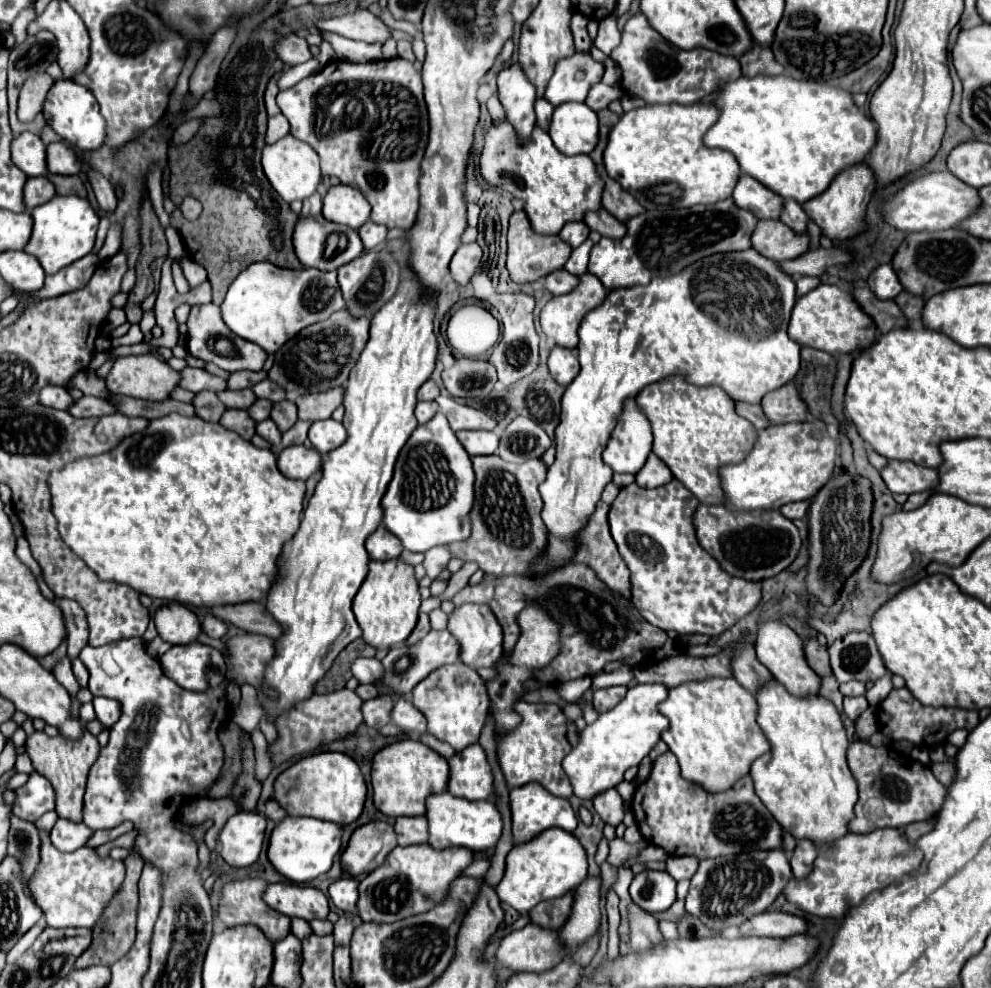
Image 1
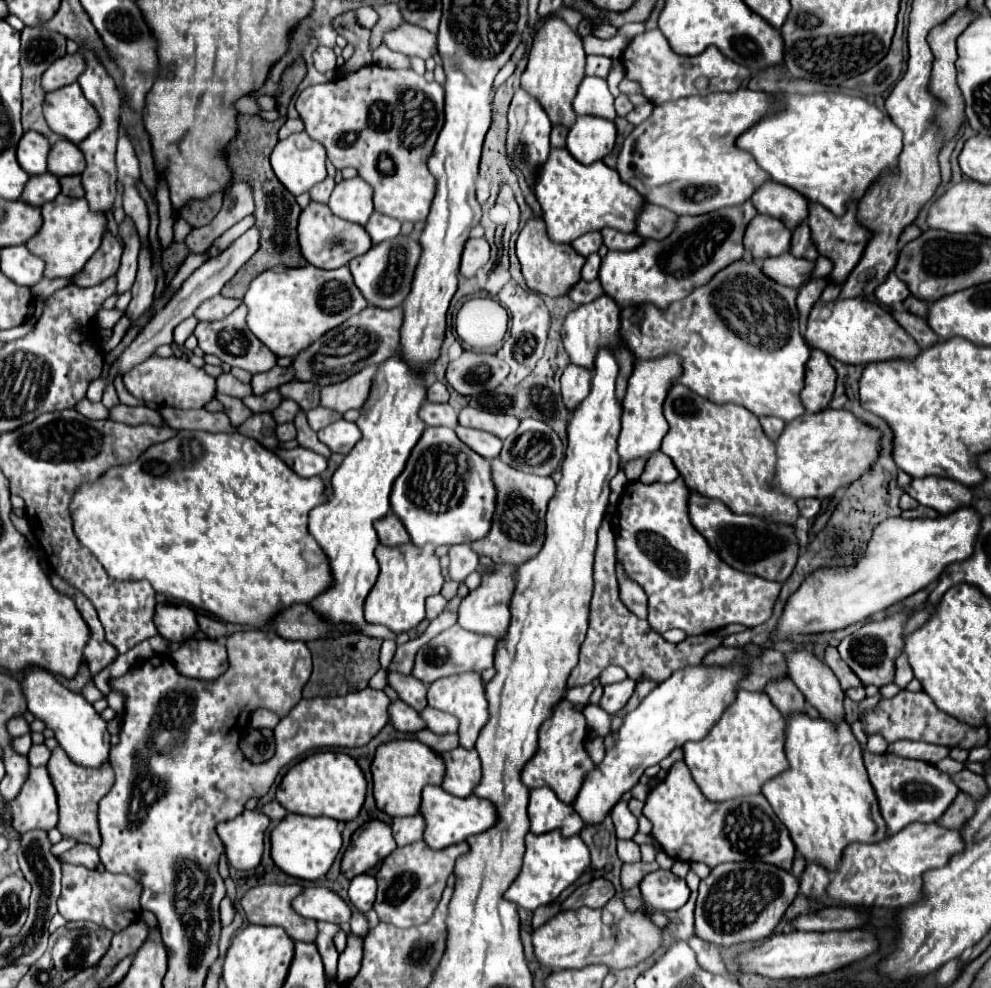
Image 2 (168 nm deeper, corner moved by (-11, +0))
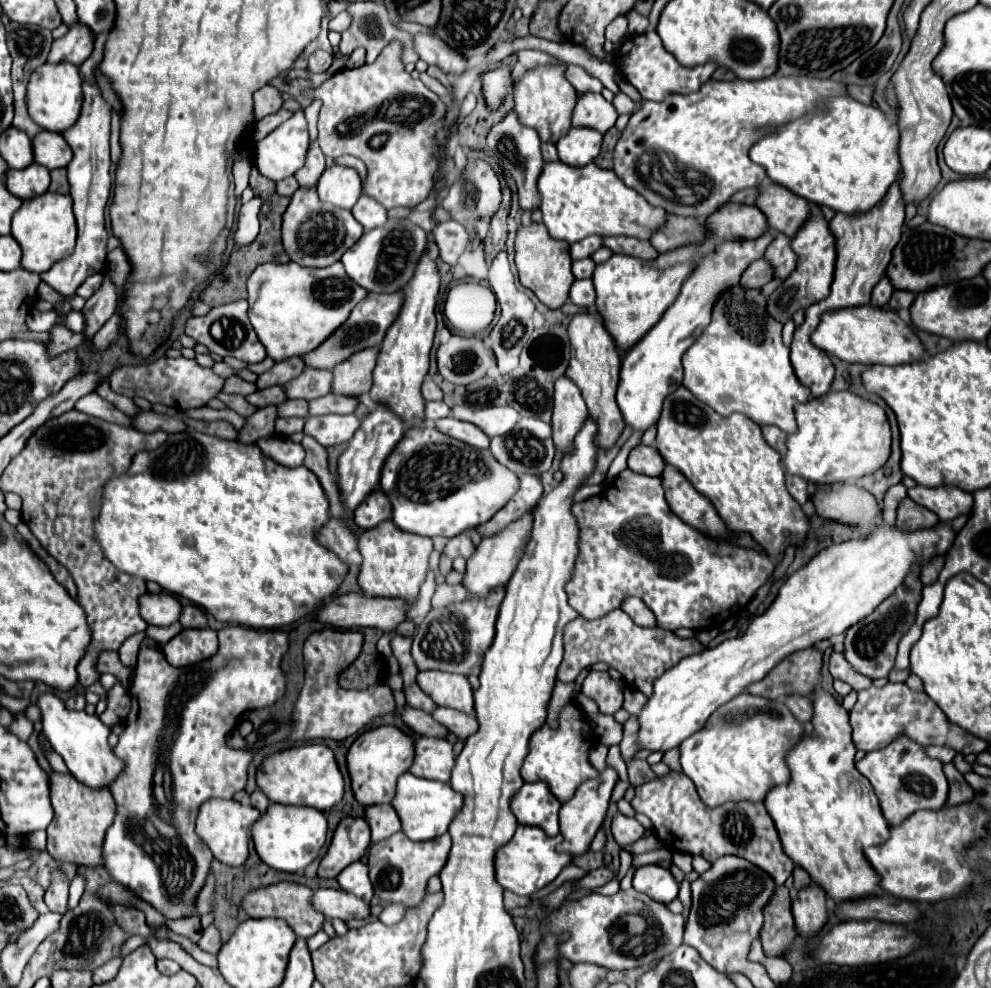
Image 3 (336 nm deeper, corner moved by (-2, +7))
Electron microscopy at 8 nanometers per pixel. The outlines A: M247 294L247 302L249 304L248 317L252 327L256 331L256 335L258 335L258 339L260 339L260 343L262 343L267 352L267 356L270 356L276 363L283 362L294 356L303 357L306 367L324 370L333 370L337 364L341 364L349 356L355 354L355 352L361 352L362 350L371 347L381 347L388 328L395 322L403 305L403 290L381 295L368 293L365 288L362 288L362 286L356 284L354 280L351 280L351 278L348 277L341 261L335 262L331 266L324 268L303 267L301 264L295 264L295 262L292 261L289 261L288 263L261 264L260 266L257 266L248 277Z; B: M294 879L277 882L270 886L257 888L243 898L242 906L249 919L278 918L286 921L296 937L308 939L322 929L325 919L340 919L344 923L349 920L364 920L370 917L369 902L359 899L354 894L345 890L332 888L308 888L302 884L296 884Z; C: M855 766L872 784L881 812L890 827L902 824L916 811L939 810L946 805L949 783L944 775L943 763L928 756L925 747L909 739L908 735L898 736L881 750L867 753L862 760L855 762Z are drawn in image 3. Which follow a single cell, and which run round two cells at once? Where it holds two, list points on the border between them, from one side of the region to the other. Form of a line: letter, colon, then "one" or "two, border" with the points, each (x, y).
A: two, border (368, 293), (338, 327), (303, 357)
B: two, border (314, 888), (310, 902), (325, 918)
C: one

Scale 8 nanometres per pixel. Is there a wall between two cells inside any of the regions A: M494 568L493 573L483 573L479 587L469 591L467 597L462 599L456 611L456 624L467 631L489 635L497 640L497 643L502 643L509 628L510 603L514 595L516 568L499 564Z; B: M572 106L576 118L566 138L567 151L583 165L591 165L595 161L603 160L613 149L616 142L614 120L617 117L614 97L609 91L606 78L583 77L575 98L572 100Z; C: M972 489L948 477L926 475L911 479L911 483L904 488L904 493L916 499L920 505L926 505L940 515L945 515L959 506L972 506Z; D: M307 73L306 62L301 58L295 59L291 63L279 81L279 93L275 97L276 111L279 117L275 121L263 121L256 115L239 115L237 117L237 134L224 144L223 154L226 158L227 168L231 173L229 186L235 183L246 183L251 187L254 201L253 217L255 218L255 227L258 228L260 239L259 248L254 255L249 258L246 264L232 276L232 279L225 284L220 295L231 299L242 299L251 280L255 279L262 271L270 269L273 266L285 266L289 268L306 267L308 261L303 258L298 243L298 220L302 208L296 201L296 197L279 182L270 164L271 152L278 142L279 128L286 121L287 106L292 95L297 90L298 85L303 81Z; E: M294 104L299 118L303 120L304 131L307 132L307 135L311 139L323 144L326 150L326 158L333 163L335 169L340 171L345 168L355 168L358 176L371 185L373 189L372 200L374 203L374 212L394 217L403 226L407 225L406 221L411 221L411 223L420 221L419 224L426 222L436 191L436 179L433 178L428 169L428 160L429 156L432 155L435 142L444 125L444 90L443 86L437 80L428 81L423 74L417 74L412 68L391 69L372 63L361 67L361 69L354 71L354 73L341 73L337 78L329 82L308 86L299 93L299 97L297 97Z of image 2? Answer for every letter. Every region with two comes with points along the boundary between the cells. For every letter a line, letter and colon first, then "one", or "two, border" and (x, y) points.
A: one
B: two, border (576, 115), (594, 114), (613, 121)
C: one
D: one
E: one

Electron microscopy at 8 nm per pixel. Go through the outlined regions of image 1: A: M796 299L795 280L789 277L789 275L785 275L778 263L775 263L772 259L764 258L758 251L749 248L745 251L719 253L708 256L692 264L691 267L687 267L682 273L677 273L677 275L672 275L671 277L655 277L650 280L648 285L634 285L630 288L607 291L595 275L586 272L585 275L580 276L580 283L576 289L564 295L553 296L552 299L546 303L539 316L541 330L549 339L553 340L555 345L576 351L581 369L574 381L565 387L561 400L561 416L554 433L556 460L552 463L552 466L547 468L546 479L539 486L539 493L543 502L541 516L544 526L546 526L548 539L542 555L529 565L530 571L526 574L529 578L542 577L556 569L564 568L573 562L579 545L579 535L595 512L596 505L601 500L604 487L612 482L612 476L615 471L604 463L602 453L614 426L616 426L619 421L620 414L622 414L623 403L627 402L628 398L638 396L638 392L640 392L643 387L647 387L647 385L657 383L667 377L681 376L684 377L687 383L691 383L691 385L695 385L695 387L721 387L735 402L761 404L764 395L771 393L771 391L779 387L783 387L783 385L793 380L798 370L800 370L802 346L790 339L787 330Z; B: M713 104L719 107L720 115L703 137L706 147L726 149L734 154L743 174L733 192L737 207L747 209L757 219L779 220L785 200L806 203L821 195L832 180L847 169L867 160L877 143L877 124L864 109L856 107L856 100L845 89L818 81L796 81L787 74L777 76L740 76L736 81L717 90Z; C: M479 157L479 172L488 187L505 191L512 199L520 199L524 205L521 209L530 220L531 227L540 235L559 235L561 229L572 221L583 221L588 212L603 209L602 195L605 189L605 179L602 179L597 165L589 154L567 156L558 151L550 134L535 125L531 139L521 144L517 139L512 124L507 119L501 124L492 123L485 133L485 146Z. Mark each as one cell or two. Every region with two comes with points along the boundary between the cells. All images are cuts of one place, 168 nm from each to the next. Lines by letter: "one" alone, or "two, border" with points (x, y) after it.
A: two, border (608, 291), (603, 300), (581, 320), (577, 330), (578, 341), (576, 350)
B: two, border (743, 174), (753, 176), (784, 200)
C: one

